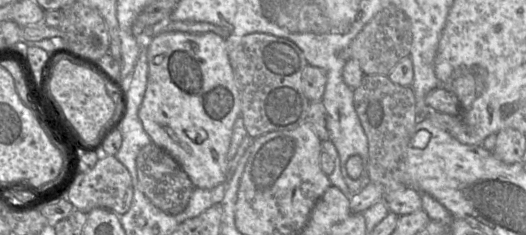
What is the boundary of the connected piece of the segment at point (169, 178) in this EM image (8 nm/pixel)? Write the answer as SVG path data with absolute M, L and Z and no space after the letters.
M151 142L138 153L136 168L139 188L152 204L170 215L177 215L186 209L195 186L168 152Z

